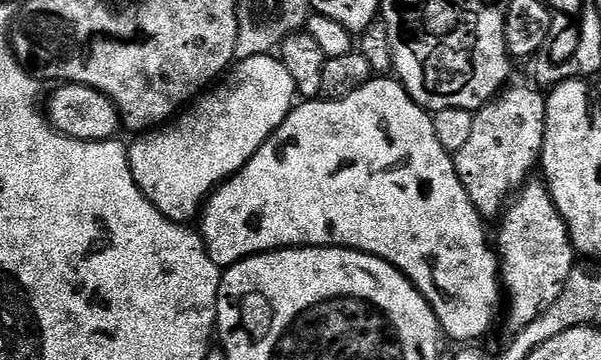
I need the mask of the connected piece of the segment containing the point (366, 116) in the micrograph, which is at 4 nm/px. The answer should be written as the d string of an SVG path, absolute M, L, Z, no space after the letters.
M389 75L374 76L363 87L351 91L345 97L336 99L305 99L294 107L281 126L269 136L263 147L228 181L217 186L209 194L209 200L200 214L199 232L205 238L209 258L222 267L234 265L244 257L253 257L256 253L272 253L275 249L292 249L311 245L335 245L346 249L358 249L361 253L370 253L387 263L391 263L409 280L427 299L435 311L441 332L446 338L461 343L477 343L481 336L493 325L497 317L497 308L503 305L503 286L499 276L499 258L491 244L491 237L485 234L486 222L479 210L473 206L459 175L453 166L453 157L442 147L435 135L433 118L421 106L416 105L400 81Z

